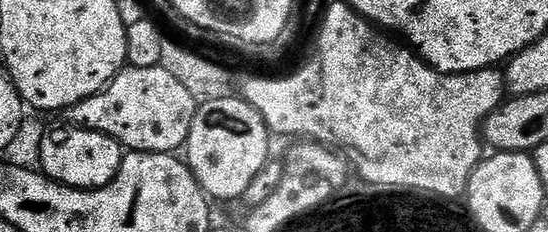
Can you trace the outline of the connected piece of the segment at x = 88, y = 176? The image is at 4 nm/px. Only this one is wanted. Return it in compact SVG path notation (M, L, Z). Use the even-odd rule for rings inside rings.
M70 125L62 126L45 132L39 139L38 166L42 174L64 187L80 187L83 191L95 191L98 187L109 185L121 169L125 148L105 133L86 131Z

